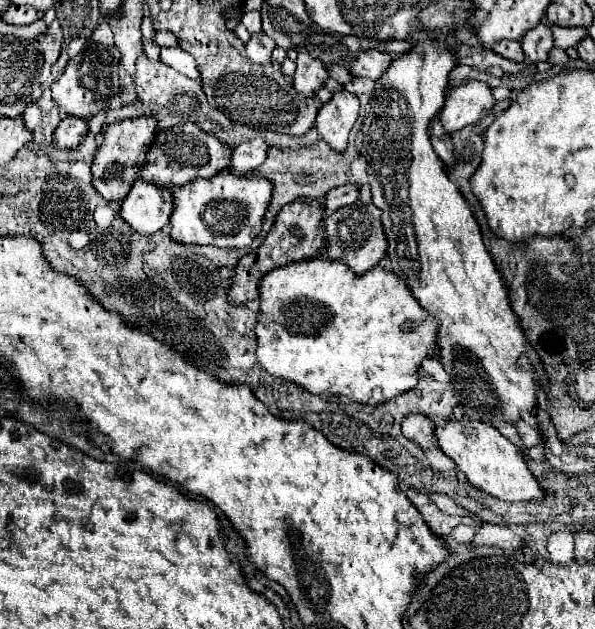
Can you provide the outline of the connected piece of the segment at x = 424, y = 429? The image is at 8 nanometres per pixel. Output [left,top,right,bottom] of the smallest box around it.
[401,414,437,448]

